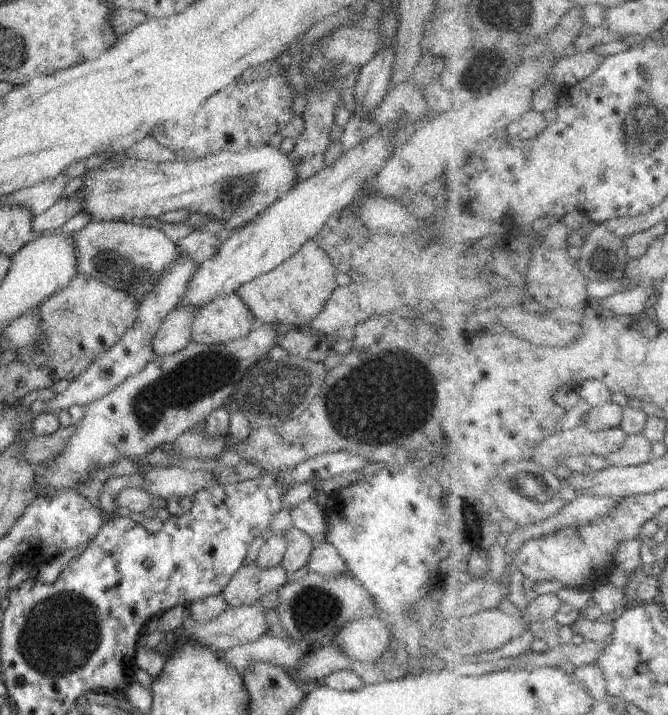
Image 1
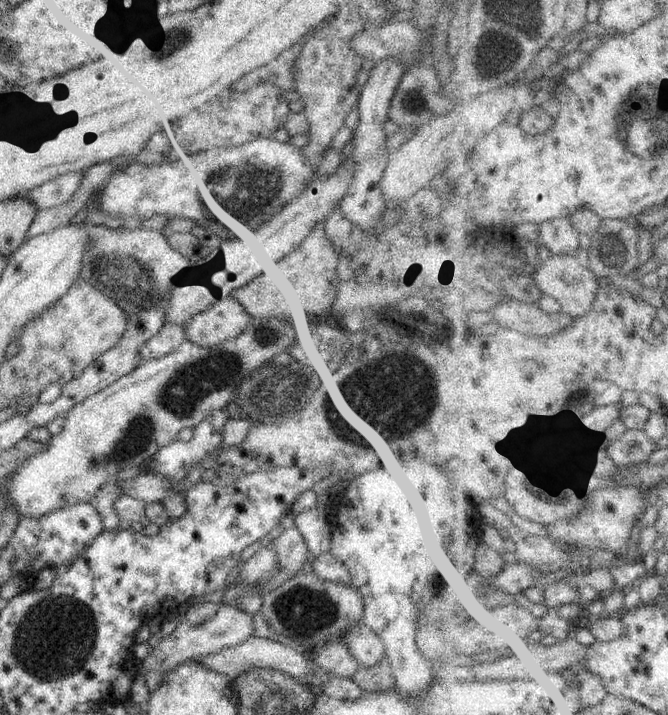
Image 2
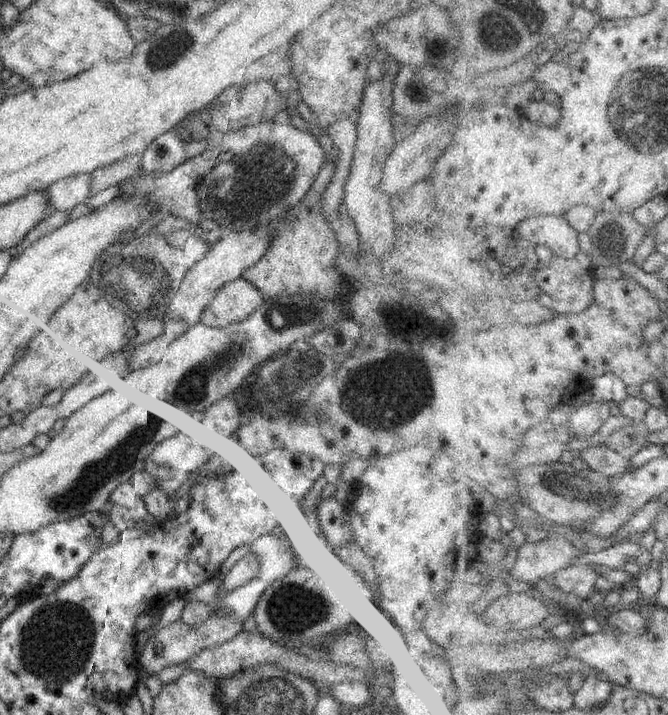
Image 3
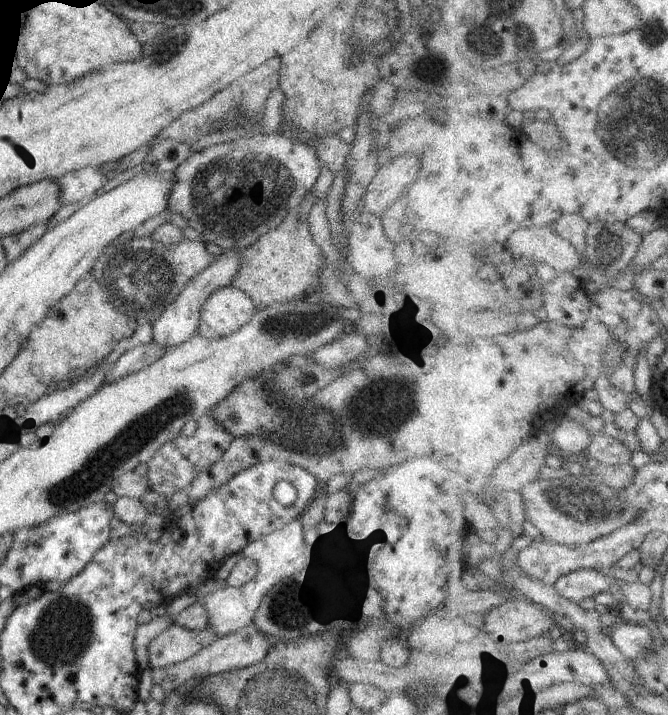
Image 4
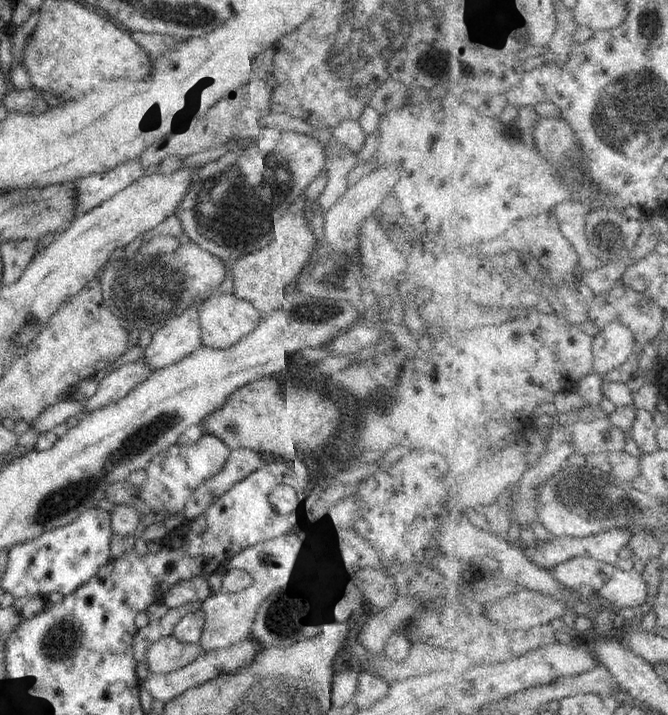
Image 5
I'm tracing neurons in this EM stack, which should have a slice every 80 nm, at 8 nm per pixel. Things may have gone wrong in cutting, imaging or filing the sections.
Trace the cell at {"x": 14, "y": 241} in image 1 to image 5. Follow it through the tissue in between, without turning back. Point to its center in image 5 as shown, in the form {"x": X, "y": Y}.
{"x": 26, "y": 214}

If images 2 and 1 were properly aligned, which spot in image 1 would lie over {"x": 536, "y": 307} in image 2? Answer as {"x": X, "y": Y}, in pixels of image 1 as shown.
{"x": 530, "y": 312}

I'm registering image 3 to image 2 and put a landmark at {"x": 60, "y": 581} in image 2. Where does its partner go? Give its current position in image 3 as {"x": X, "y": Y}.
{"x": 63, "y": 586}

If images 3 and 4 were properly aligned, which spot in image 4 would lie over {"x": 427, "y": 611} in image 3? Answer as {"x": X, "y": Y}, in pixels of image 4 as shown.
{"x": 420, "y": 624}

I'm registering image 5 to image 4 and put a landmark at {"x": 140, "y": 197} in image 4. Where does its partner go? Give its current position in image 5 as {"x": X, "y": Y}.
{"x": 141, "y": 205}

